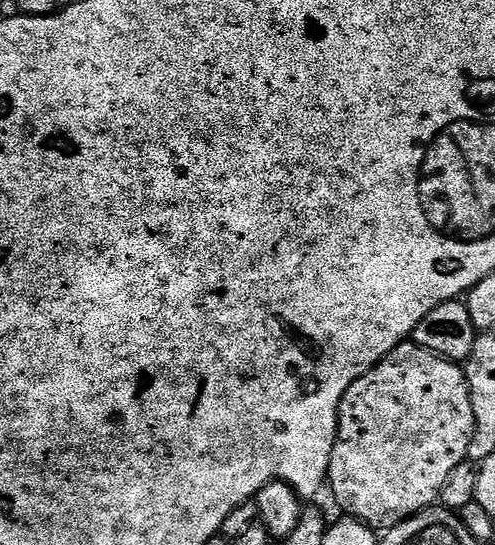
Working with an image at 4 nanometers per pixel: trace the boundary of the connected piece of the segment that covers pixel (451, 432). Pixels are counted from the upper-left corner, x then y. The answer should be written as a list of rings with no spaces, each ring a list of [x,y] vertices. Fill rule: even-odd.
[[[407,341],[398,346],[390,355],[384,356],[368,373],[364,373],[344,393],[342,404],[338,410],[338,436],[336,445],[332,449],[332,461],[330,462],[330,474],[328,476],[328,491],[334,494],[334,499],[343,507],[347,516],[362,520],[369,527],[375,529],[389,529],[397,523],[403,523],[420,511],[427,510],[431,505],[437,504],[440,492],[448,473],[456,469],[456,465],[467,462],[466,454],[468,445],[472,441],[474,432],[474,414],[472,413],[472,401],[470,390],[466,384],[466,372],[457,362],[445,359],[442,355],[432,353],[428,349],[419,347],[413,341]]]

